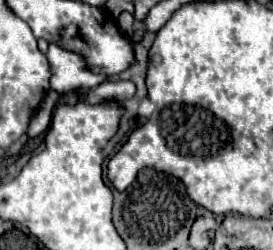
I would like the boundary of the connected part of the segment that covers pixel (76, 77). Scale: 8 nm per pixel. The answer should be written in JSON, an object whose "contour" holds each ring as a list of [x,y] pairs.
{"contour":[[[56,43],[48,45],[48,61],[52,65],[52,89],[66,93],[72,89],[92,89],[100,85],[106,77],[92,73],[86,59],[70,49],[64,49]]]}

